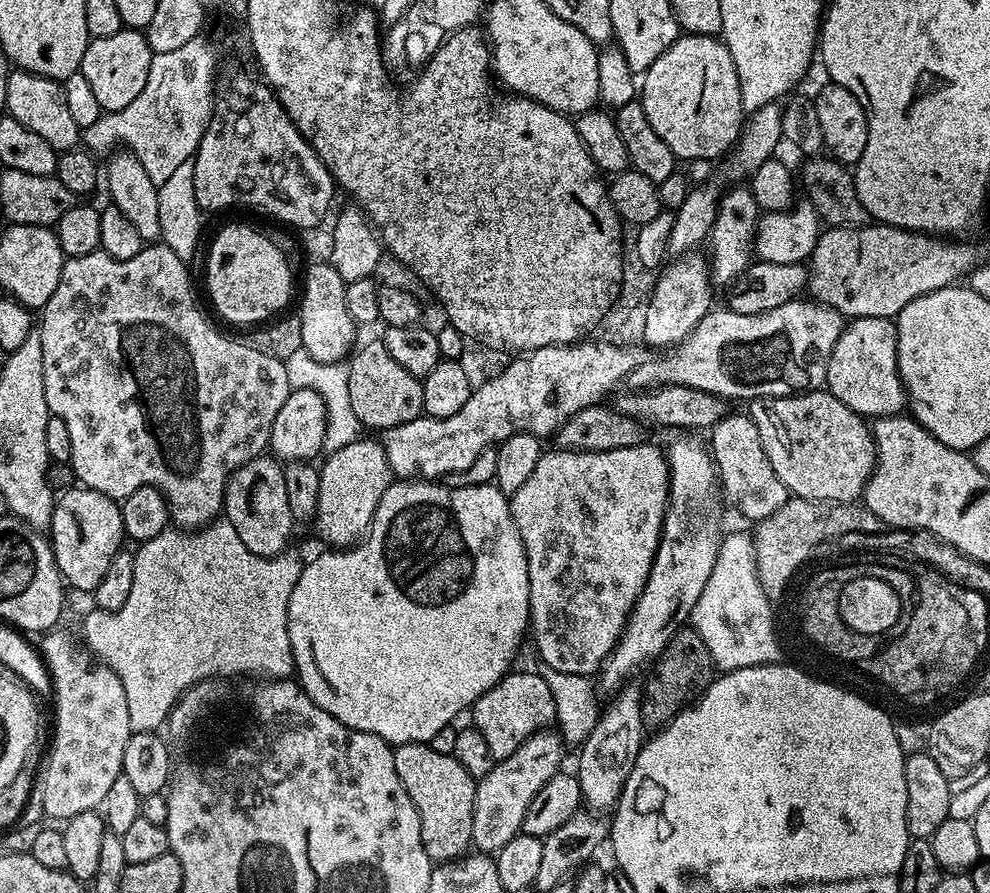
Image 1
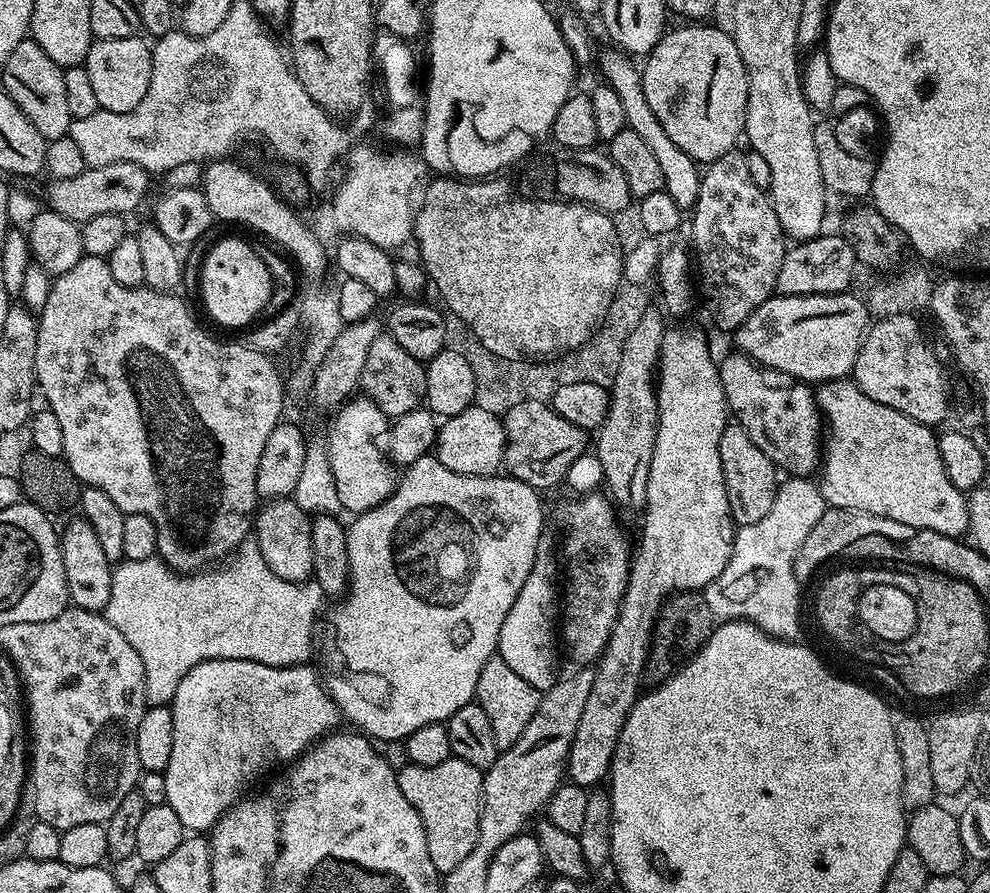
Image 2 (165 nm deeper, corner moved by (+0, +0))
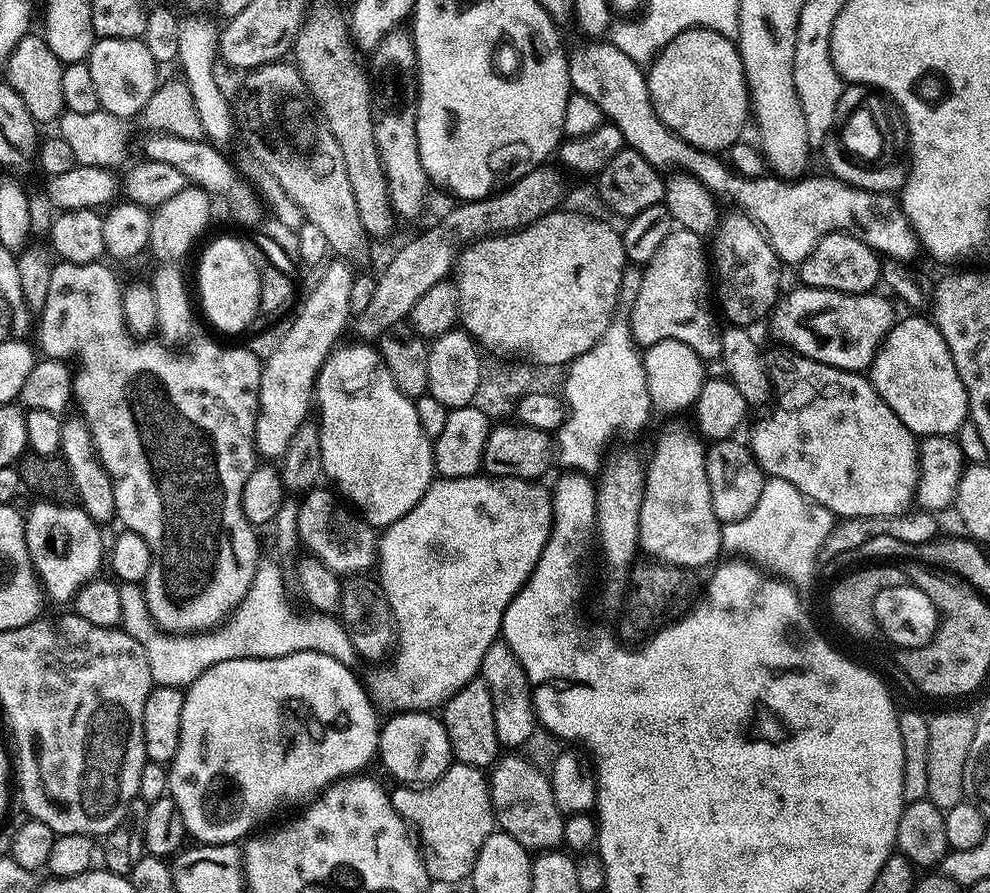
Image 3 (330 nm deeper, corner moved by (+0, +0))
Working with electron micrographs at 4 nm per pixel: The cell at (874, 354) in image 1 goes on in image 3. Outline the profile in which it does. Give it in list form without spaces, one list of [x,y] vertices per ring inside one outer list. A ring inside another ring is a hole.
[[[908,314],[908,317],[897,319],[883,347],[872,360],[870,379],[874,390],[898,414],[898,418],[912,432],[913,437],[952,436],[956,434],[969,419],[968,395],[966,386],[962,386],[962,378],[958,378],[958,366],[954,366],[954,358],[950,354],[950,346],[946,346],[946,338],[937,330],[931,319],[920,314]]]

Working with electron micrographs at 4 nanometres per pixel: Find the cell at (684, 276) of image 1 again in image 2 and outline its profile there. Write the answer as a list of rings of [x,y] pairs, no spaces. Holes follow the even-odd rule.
[[[669,327],[661,342],[658,379],[655,381],[657,398],[657,438],[654,442],[655,459],[650,462],[649,480],[646,482],[645,502],[642,507],[644,529],[640,532],[640,549],[635,549],[628,569],[627,588],[620,603],[620,613],[614,622],[610,642],[595,665],[597,677],[590,696],[578,720],[567,763],[566,776],[579,788],[592,790],[600,779],[612,771],[612,755],[618,746],[622,726],[636,705],[641,691],[640,680],[645,679],[644,667],[652,647],[652,630],[660,615],[660,605],[674,592],[695,592],[708,587],[708,583],[730,562],[734,521],[728,505],[728,491],[722,474],[722,458],[718,458],[718,442],[722,430],[730,423],[728,403],[724,399],[719,363],[712,361],[708,344],[688,328]]]

